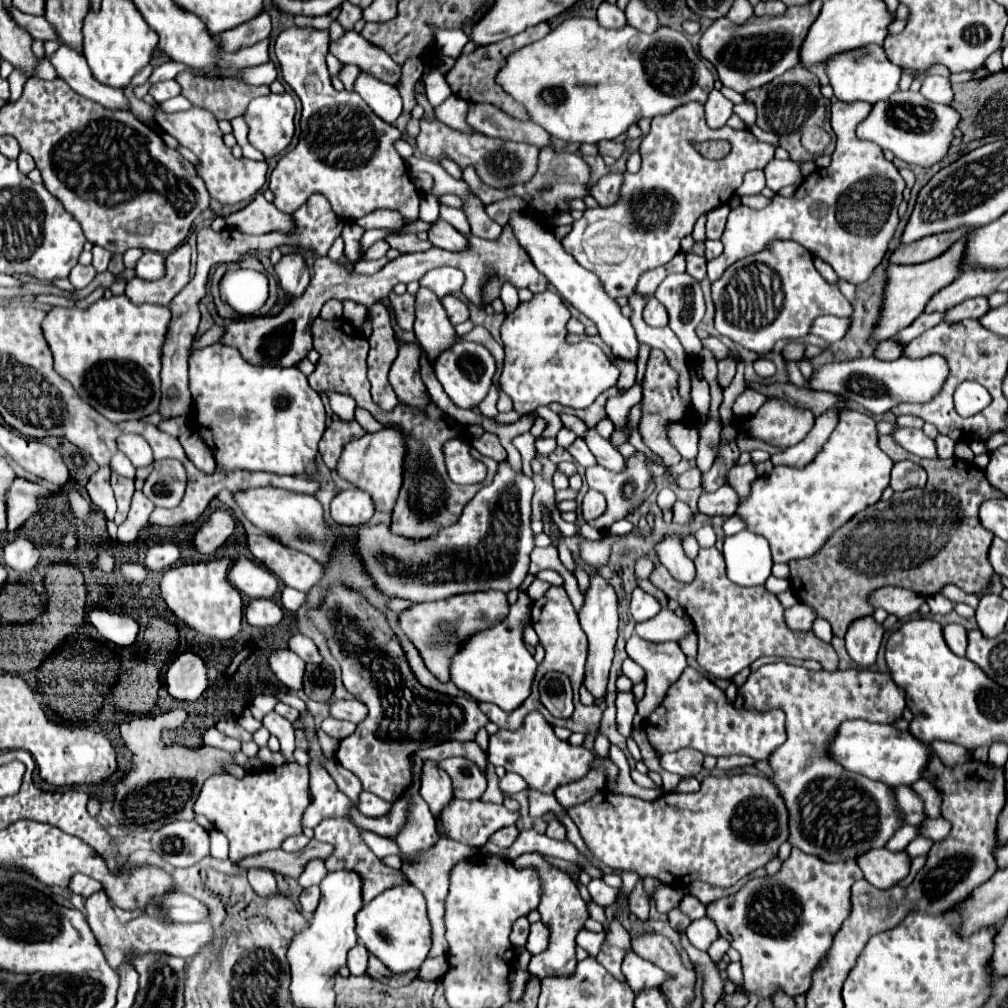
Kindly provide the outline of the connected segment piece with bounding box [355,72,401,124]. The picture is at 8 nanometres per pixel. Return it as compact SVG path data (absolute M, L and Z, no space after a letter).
M361 72L355 82L355 92L359 92L367 106L387 124L393 124L401 114L401 96L391 84L379 82L377 78Z

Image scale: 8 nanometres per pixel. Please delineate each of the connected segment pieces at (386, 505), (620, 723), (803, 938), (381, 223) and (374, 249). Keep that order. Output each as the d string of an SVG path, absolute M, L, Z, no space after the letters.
M385 428L375 434L365 434L359 440L351 440L337 464L341 478L349 480L357 488L373 496L375 508L381 512L393 512L399 490L403 486L403 460L405 460L405 434L397 428Z
M633 690L617 692L616 724L620 734L626 738L631 736L635 715L635 702L631 698L633 698Z
M793 850L775 876L753 878L737 894L711 902L707 916L741 954L745 990L761 998L779 990L787 996L805 994L811 974L827 958L839 926L851 914L851 886L861 878L863 872L853 858L831 864Z
M377 210L377 212L371 212L369 216L359 218L357 224L361 228L365 228L365 230L369 230L369 228L399 230L399 228L407 226L409 222L403 222L403 218L399 218L399 214L395 214L395 210Z
M379 240L379 242L375 242L375 244L365 252L365 260L377 260L377 258L385 256L385 252L387 252L387 250L389 250L387 242Z

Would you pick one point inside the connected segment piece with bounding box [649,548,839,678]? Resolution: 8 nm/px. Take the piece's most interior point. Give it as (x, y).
(736, 625)

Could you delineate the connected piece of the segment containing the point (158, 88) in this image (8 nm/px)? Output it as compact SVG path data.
M167 80L167 82L159 82L159 84L153 84L149 94L155 98L155 102L165 102L169 98L175 98L181 94L181 86L175 82L175 80Z

